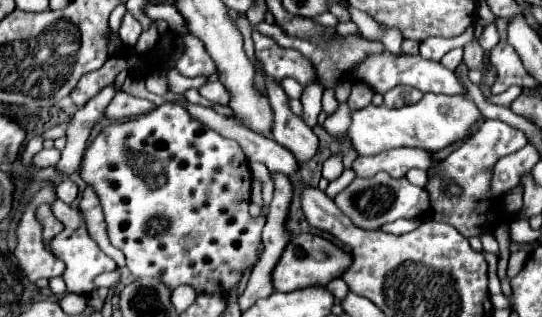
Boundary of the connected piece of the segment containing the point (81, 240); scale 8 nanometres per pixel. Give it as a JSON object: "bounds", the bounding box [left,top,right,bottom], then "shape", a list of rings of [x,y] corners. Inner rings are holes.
{"bounds":[50,201,118,295],"shape":[[[56,201],[52,203],[52,211],[54,215],[66,223],[64,231],[60,235],[56,235],[50,243],[52,247],[52,253],[56,257],[60,257],[64,263],[66,263],[66,271],[64,271],[64,281],[66,281],[66,287],[70,293],[78,293],[78,295],[90,295],[92,291],[96,291],[96,285],[94,285],[94,277],[98,277],[100,273],[106,273],[106,271],[114,271],[118,265],[100,251],[100,247],[96,245],[96,241],[88,235],[88,229],[86,229],[86,223],[84,223],[84,217],[80,213],[80,209],[74,209],[70,205],[66,205],[64,201]]]}

